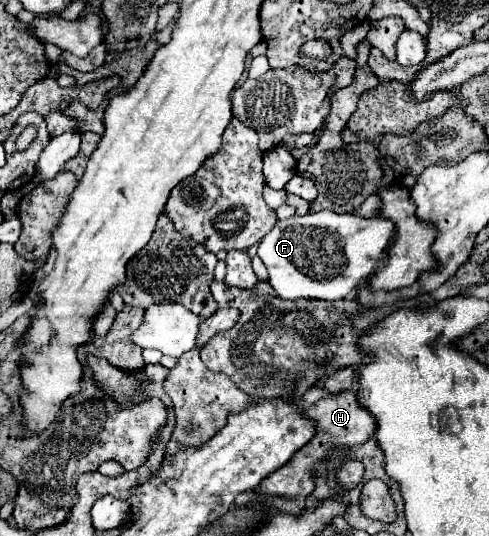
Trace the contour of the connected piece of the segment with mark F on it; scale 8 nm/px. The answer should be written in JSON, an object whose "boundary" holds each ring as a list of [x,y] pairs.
{"boundary":[[[322,210],[322,230],[310,230],[310,222],[310,216],[294,216],[286,222],[276,222],[258,246],[258,256],[270,276],[268,282],[280,298],[346,298],[350,290],[376,270],[394,230],[390,218],[360,218],[354,214],[336,214],[326,210]]]}

